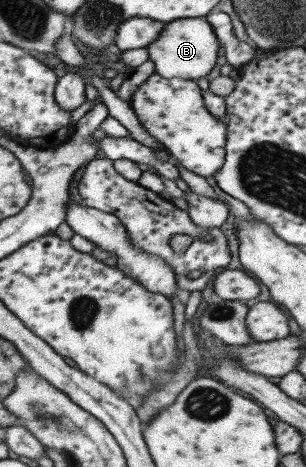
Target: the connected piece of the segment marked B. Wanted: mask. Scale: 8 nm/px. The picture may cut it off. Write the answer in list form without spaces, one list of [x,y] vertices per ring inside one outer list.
[[[205,16],[183,18],[165,22],[155,40],[147,44],[149,61],[154,65],[154,73],[169,78],[193,80],[204,77],[215,65],[219,41]]]

